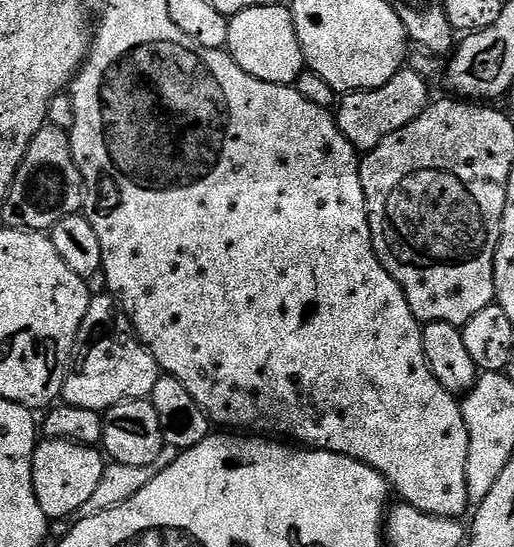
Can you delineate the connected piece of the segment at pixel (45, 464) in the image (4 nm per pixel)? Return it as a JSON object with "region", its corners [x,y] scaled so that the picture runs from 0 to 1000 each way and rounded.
{"region":[[[101,801],[78,806],[64,826],[64,899],[80,936],[95,951],[152,941],[158,927],[173,921],[189,885],[196,885],[202,850],[202,832],[187,817]]]}

